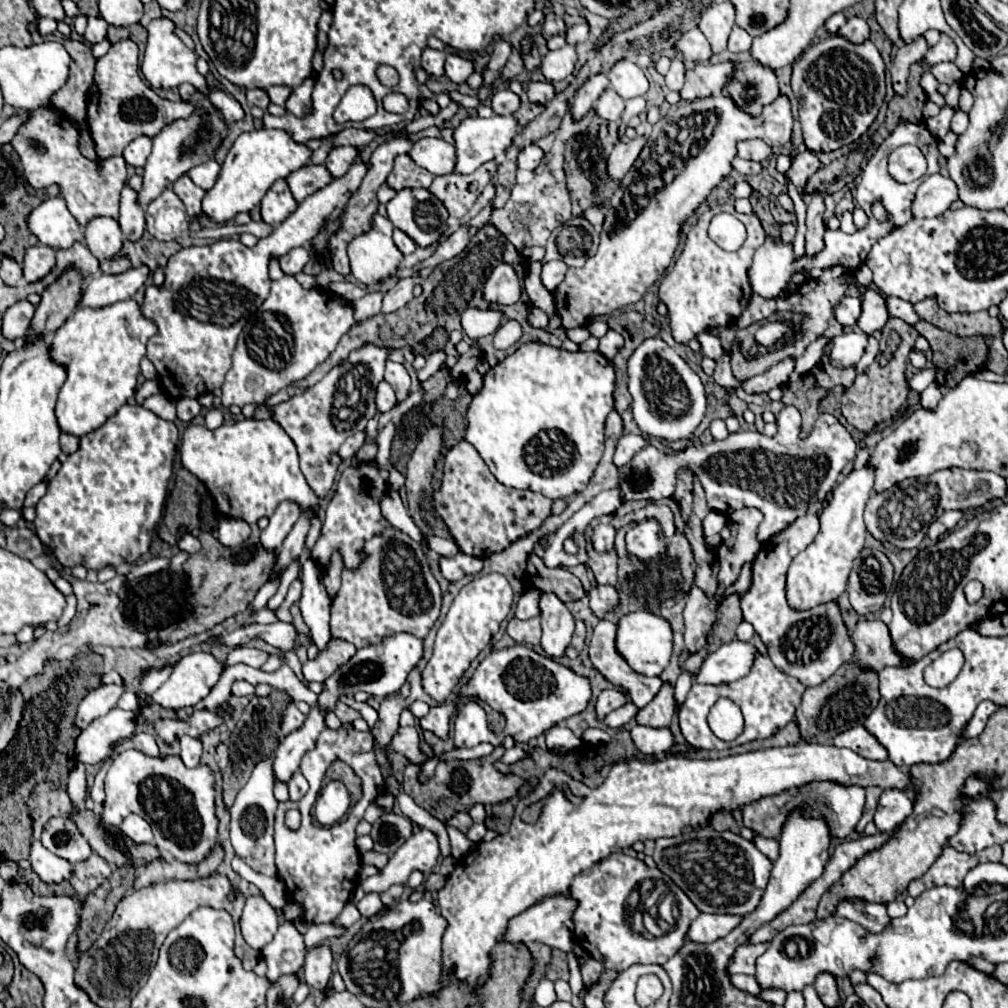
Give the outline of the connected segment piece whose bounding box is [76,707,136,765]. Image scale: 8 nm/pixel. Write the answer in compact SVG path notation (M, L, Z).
M114 707L108 715L94 719L94 723L76 739L76 759L90 765L104 761L116 743L132 737L136 729L134 717L132 711Z

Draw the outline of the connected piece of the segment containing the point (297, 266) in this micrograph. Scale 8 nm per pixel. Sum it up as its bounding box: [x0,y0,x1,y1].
[280,247,310,275]

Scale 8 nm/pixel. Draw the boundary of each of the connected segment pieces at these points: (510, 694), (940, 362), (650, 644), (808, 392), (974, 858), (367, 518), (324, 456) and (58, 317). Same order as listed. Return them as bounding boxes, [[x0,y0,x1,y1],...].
[[460,645,592,745],[916,321,990,389],[616,611,672,675],[782,375,826,439],[908,847,994,897],[310,461,388,571],[268,345,390,499],[30,271,82,337]]

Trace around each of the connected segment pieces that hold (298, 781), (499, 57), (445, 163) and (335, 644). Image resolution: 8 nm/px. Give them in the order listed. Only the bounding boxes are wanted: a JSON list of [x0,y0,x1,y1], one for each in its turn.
[[290,773,306,801],[482,39,512,87],[410,137,454,175],[302,639,356,683]]

